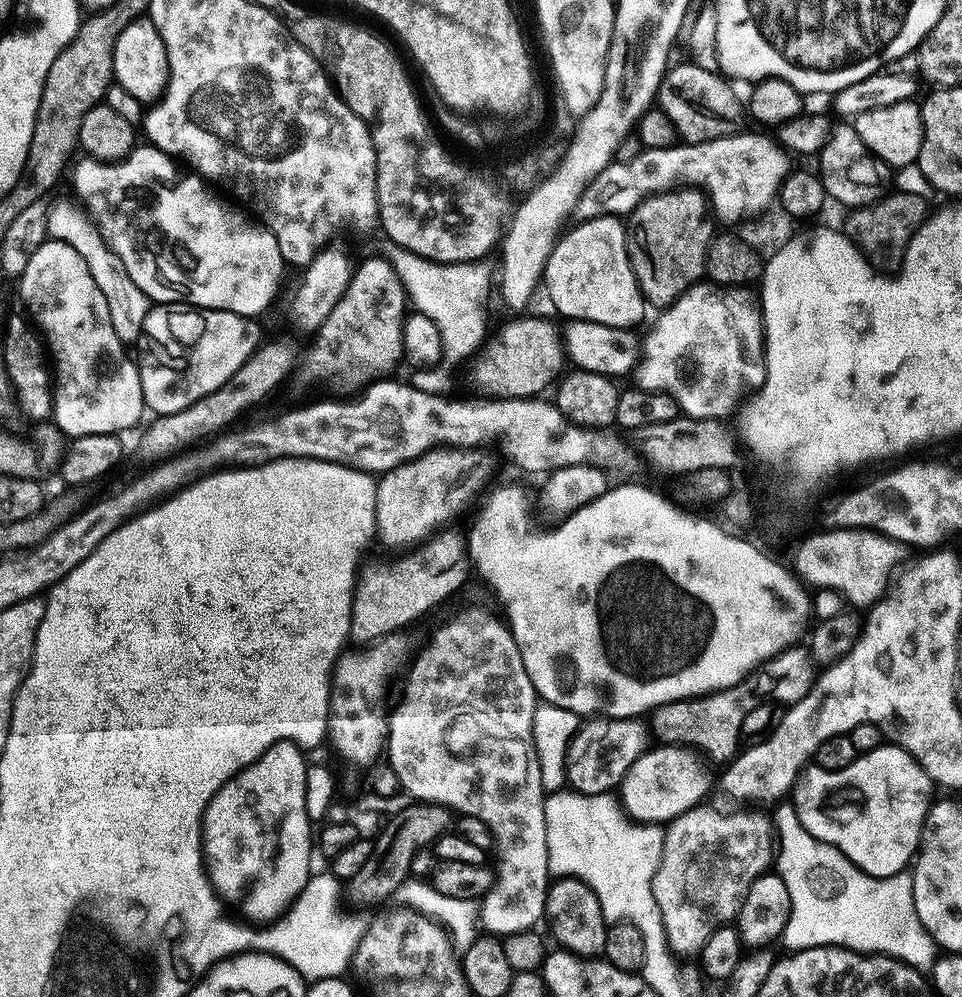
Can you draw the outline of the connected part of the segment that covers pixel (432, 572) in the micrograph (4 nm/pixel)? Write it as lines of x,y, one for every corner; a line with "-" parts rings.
441,531
439,534
425,539
419,546
413,547
409,551
413,551
409,556
404,556
401,560
372,560
369,564
367,561
359,569
356,588
352,592
352,630
350,636
353,641
375,642
386,636
399,633
404,630
407,624
412,624
419,616
426,615
431,608
436,608
443,600
450,599
467,582
470,564
465,559
465,537
463,535
460,537
456,532
448,531

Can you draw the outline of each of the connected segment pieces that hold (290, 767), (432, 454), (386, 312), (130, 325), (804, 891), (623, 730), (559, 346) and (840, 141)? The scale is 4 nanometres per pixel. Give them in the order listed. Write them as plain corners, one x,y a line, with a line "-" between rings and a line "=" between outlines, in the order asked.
279,740
254,763
228,779
212,795
204,811
202,855
208,878
221,901
228,906
233,904
245,916
245,921
275,921
297,903
298,897
309,887
310,873
313,871
314,824
306,814
306,774
309,761
304,760
303,755
305,753
299,744
294,744
291,740
=
437,446
383,473
376,486
379,539
384,539
388,544
412,546
431,537
475,498
476,491
488,480
487,468
488,464
480,450
=
383,255
372,256
353,271
348,289
330,310
326,322
311,337
312,345
302,352
294,378
304,388
333,380
344,388
363,390
369,384
391,377
404,355
403,328
406,295
391,262
=
64,200
61,204
51,205
48,214
49,237
74,246
74,250
78,250
78,254
86,258
86,266
90,266
90,274
94,274
98,290
106,294
106,306
110,306
110,322
114,326
114,334
118,334
118,338
125,342
139,341
144,331
144,319
150,307
148,296
134,284
130,274
124,269
120,257
101,236
95,220
79,203
76,204
=
784,802
779,805
780,808
774,815
774,832
778,837
778,851
774,856
775,871
782,878
782,882
786,882
786,890
790,890
790,918
784,927
782,944
788,947
792,952
801,952
803,948
826,948
829,946
839,946
841,948
850,948
853,952
863,952
865,954
883,954
885,956
895,956
897,960
902,960
909,964
911,968
917,972
927,973
935,966
938,959
938,945
933,940
932,935
922,926
922,922
916,913
914,906
914,894
912,893
912,877
907,871
899,872
897,876
887,876
886,878
878,878
866,874
858,866
854,866
846,857
834,846
830,846
826,842
822,842
818,838
814,838
800,824
800,819
796,817
796,809
791,803
=
604,718
589,719
568,746
567,783
571,791
581,792
583,796
602,796
619,789
631,764
649,747
648,738
650,740
649,725
640,718
612,720
611,723
=
520,316
495,332
496,329
475,353
476,365
472,368
472,380
484,391
481,393
485,397
501,400
536,398
543,393
540,392
543,388
551,389
557,377
565,371
562,332
550,321
540,316
=
840,122
835,125
831,138
818,154
819,160
818,175
824,181
825,193
831,199
833,196
838,203
845,204
845,209
851,210
861,208
863,204
874,204
885,195
885,165
869,152
851,123

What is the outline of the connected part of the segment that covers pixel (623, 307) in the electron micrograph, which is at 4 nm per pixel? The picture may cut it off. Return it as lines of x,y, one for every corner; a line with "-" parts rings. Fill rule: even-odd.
599,216
593,220
577,223
577,228
569,227
552,248
550,258
544,264
543,287
548,287
552,304
568,320
589,320
602,326
635,329
636,323
644,316
646,301
641,281
636,280
632,260
628,257
628,240
624,237
621,217

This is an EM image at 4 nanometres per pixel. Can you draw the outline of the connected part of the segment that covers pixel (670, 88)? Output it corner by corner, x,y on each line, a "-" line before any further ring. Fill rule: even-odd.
693,62
686,64
673,63
668,71
664,74
664,81
660,83
658,93
658,106
674,122
679,139
685,144
701,144
707,140
717,140
723,136
731,136
737,130
745,127
746,121
746,104
743,99
736,97
736,92
728,84
719,71
703,69

